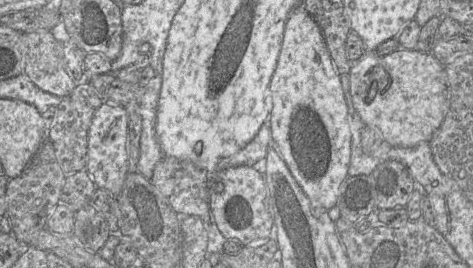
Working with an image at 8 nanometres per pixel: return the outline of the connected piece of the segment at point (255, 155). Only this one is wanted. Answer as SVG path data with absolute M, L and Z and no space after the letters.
M266 121L260 127L256 136L241 150L232 156L219 160L216 165L216 175L219 171L234 166L254 166L259 160L265 158L269 149L271 131Z

